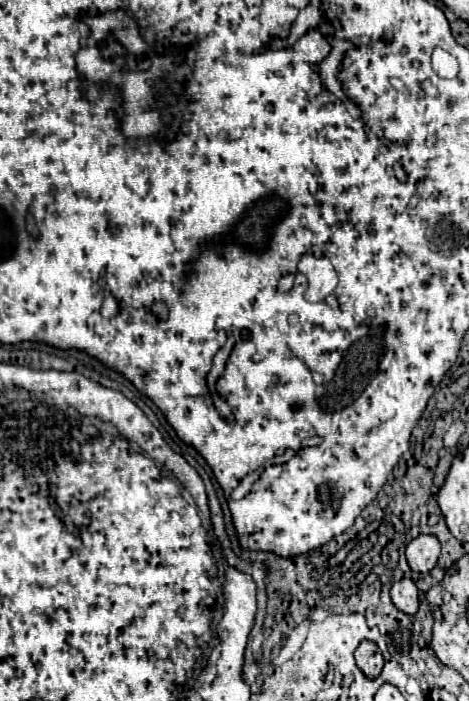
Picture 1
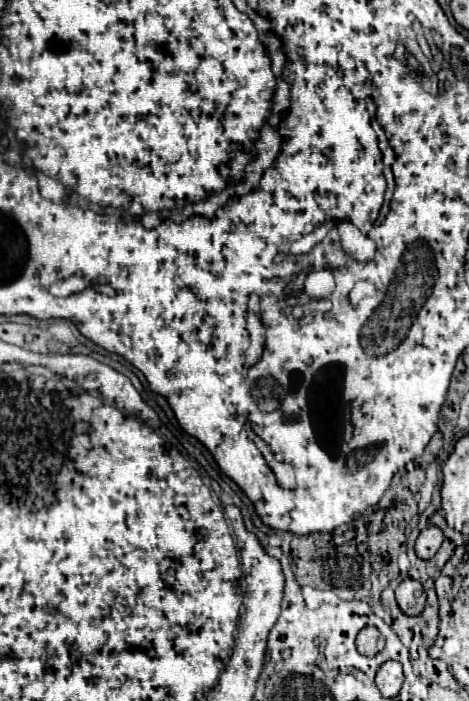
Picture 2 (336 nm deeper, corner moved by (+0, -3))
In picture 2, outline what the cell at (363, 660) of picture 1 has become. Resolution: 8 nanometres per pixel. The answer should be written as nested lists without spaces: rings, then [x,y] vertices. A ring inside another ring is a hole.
[[[367,626],[357,636],[357,652],[363,656],[377,656],[383,648],[383,636],[375,626]]]

